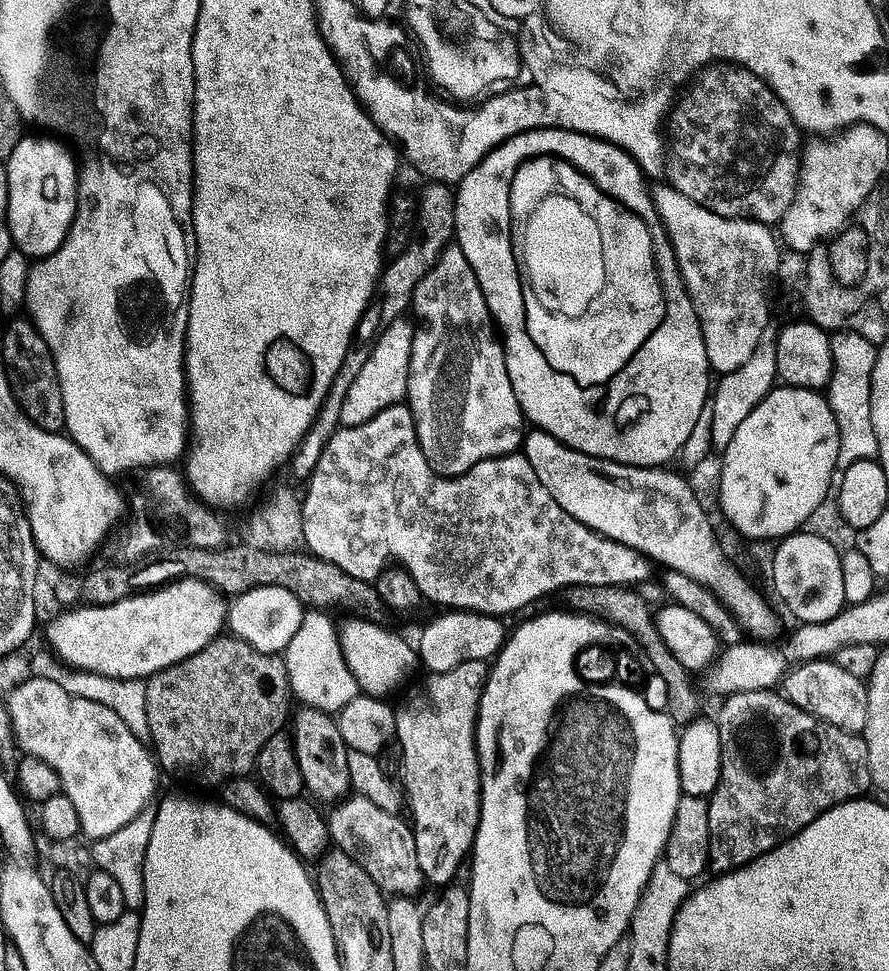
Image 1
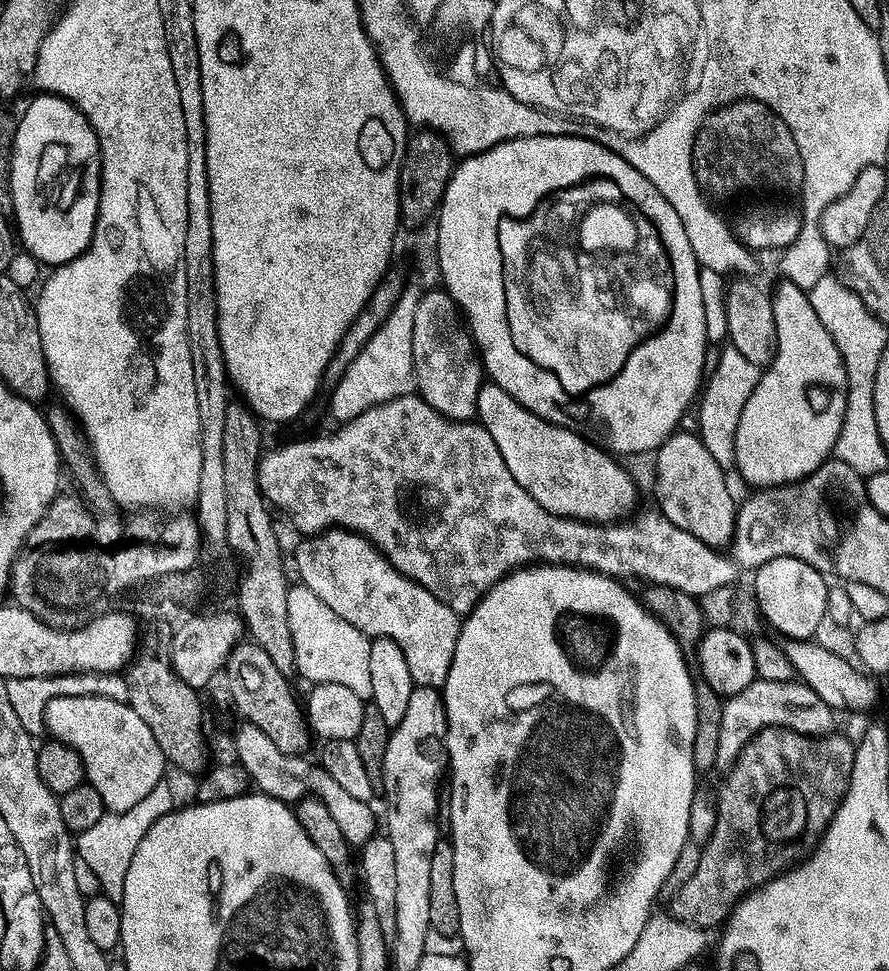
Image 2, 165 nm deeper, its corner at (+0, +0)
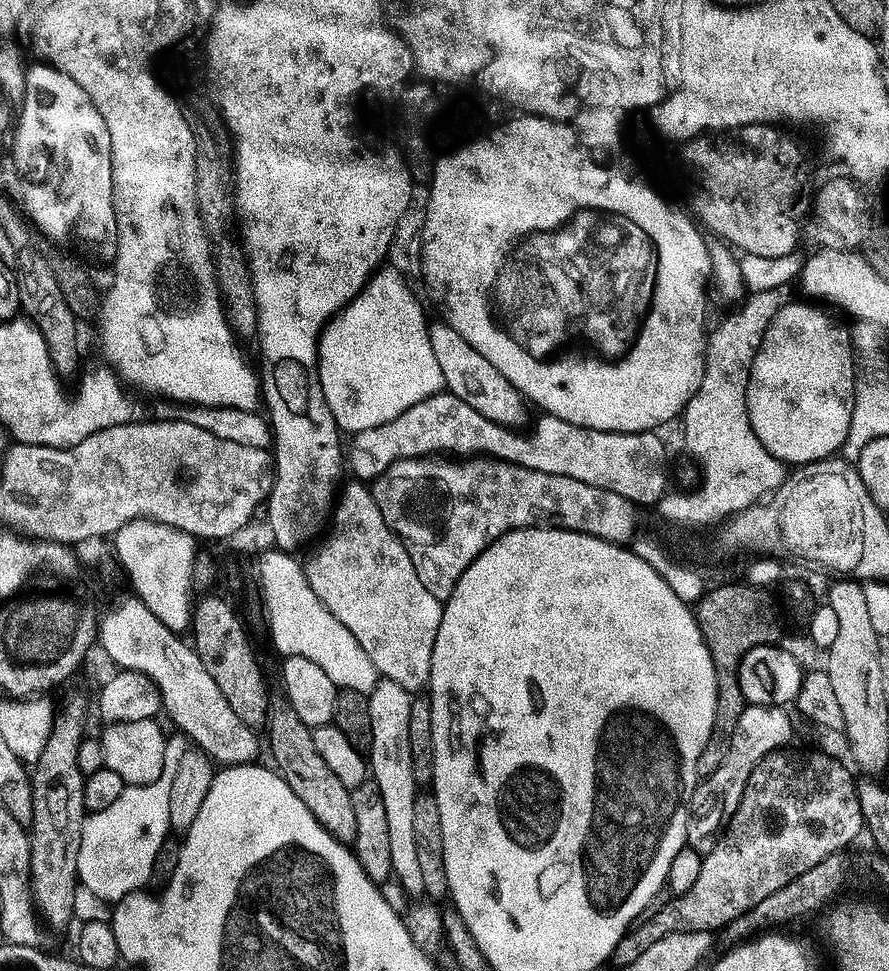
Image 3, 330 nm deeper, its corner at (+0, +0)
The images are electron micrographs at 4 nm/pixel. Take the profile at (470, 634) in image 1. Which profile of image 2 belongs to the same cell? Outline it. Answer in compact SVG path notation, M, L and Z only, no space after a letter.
M333 528L321 532L315 538L304 538L299 541L300 549L296 552L296 572L300 575L299 583L310 589L334 614L338 614L350 626L354 626L364 636L393 640L406 654L406 663L410 665L412 681L417 688L443 689L446 678L450 674L450 666L454 662L454 650L458 646L461 617L456 615L450 606L438 602L434 594L430 594L414 581L404 575L384 558L364 536L356 532L346 532L342 528Z

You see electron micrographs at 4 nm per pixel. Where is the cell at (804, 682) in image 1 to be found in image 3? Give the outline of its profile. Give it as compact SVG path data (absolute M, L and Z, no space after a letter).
M745 707L742 718L734 730L734 738L730 746L730 754L726 754L726 762L718 766L718 770L701 779L696 785L696 793L692 799L692 810L688 822L687 847L701 854L714 850L716 841L723 836L729 822L738 814L738 806L744 797L746 786L750 782L750 774L758 765L772 755L789 747L792 740L792 720L783 708Z

